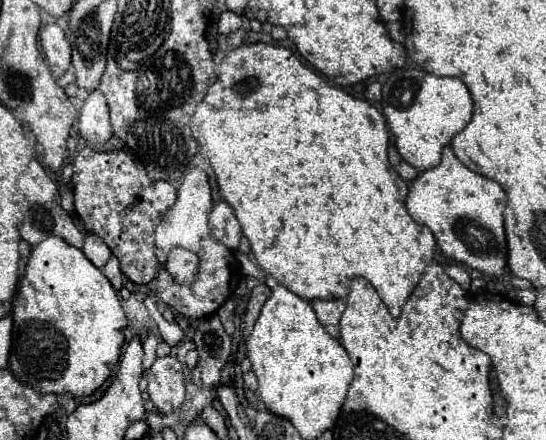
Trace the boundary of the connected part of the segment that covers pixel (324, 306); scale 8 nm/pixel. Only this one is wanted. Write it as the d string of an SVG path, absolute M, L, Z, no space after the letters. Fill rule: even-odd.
M314 299L310 303L312 303L320 323L324 325L324 329L334 339L340 339L340 317L346 309L346 301L344 299Z

